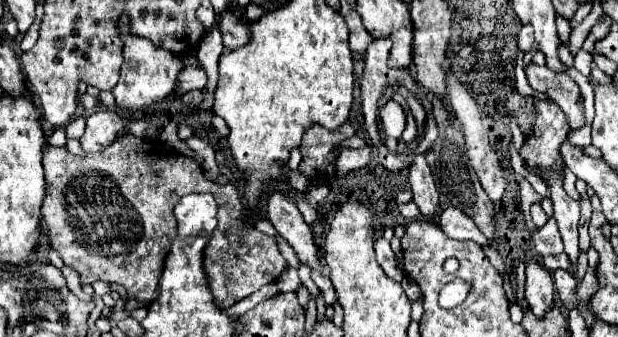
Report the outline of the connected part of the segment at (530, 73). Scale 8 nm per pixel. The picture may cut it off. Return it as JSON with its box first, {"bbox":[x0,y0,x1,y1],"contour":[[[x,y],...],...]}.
{"bbox":[526,62,586,130],"contour":[[[530,62],[526,66],[526,76],[528,76],[530,86],[536,92],[548,94],[550,100],[556,102],[564,110],[572,130],[584,126],[584,122],[586,122],[584,120],[584,112],[578,106],[580,90],[578,90],[576,82],[570,76],[566,76],[562,72],[554,72],[548,66],[538,66],[534,62]]]}

